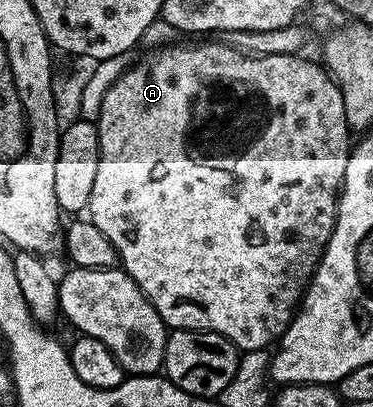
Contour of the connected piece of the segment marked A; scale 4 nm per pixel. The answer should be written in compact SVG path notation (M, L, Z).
M177 42L172 46L160 49L154 55L157 57L150 64L134 63L126 68L125 73L113 83L111 90L107 90L107 94L101 103L101 113L95 121L97 133L99 134L101 157L99 158L99 170L95 173L95 187L91 190L91 202L87 209L87 216L95 226L99 226L99 230L103 230L103 234L107 234L107 238L111 238L111 242L117 251L120 267L136 282L141 293L151 302L151 306L155 306L159 318L163 318L166 329L183 332L217 332L223 338L230 340L242 353L268 349L274 342L280 341L281 335L288 330L289 324L294 318L295 309L300 305L301 298L305 295L305 290L308 288L310 280L313 279L313 272L317 269L317 263L319 263L322 254L325 252L325 247L331 238L333 227L337 221L337 202L341 194L347 162L351 155L351 143L349 144L351 129L343 110L343 94L337 81L320 63L317 63L318 65L312 64L311 61L304 60L301 54L292 56L284 56L283 54L247 56L244 52L240 52L238 48L232 48L228 42L221 42L221 44L181 43Z

